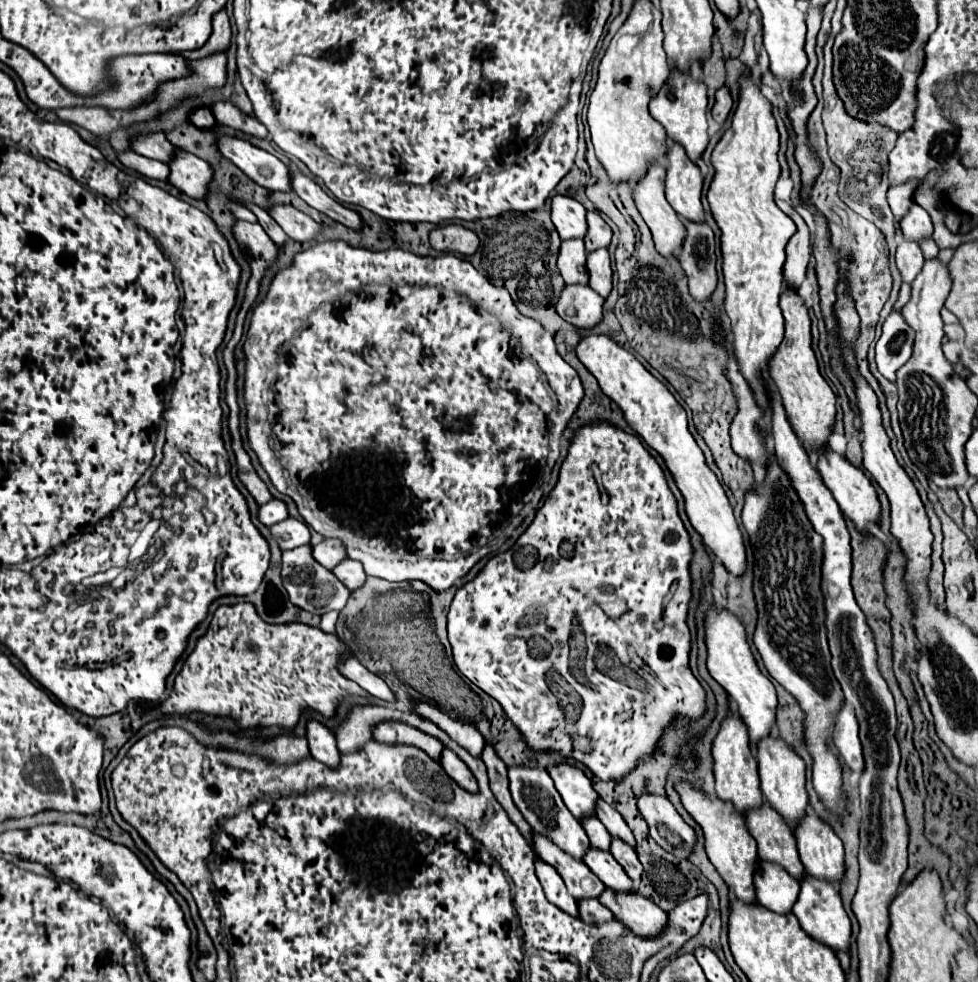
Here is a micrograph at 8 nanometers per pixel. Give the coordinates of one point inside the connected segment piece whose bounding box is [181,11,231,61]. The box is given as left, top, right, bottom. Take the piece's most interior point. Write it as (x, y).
(220, 39)

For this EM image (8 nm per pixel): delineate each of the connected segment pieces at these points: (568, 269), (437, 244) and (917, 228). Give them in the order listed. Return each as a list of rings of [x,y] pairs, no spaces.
[[[569,239],[561,243],[559,249],[559,261],[557,267],[561,271],[561,277],[567,285],[587,285],[589,273],[587,273],[587,251],[583,245],[583,239]]]
[[[447,225],[431,231],[431,247],[435,251],[451,251],[461,255],[473,255],[479,249],[479,237],[461,225]]]
[[[913,203],[907,211],[907,215],[901,219],[901,231],[903,231],[903,237],[907,241],[919,241],[921,237],[925,235],[931,235],[933,233],[933,225],[931,225],[931,217],[929,213],[919,207],[917,203]]]

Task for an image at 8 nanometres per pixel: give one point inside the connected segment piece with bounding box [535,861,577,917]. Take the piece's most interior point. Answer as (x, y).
(554, 888)

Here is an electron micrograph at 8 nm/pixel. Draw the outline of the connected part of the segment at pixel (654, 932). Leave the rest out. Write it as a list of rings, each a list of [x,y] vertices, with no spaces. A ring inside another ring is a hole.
[[[605,889],[599,897],[617,921],[621,921],[637,937],[661,937],[667,929],[667,913],[641,893],[615,893]]]

